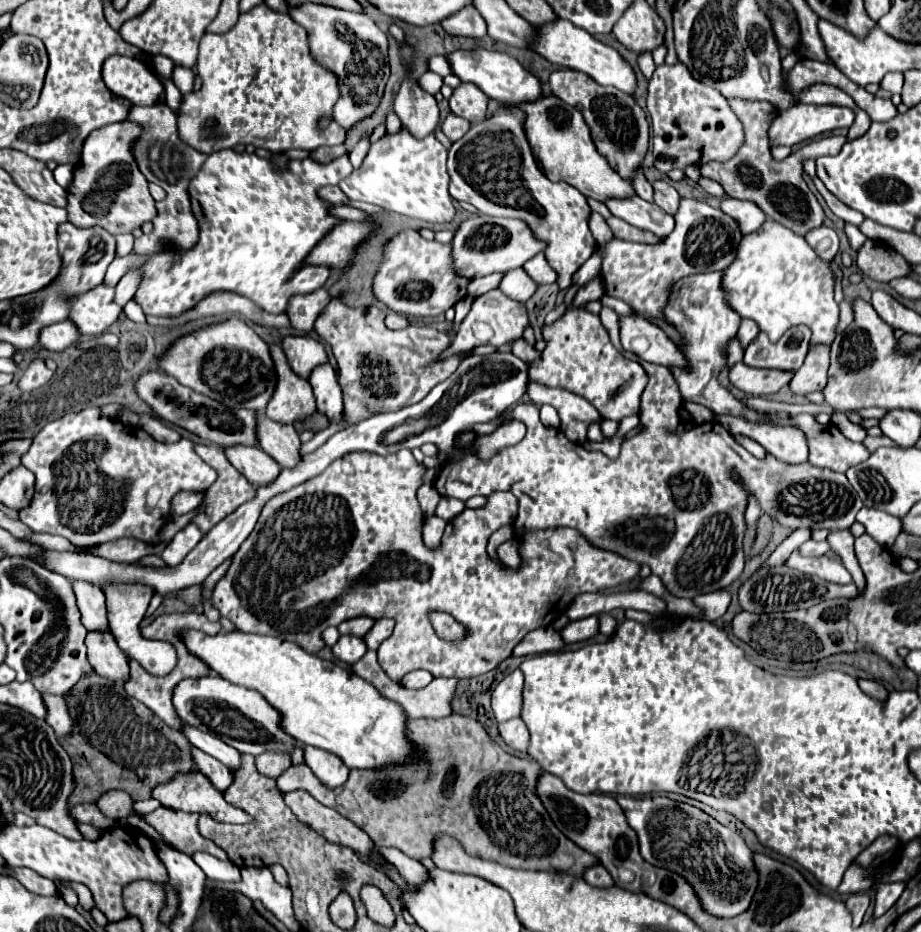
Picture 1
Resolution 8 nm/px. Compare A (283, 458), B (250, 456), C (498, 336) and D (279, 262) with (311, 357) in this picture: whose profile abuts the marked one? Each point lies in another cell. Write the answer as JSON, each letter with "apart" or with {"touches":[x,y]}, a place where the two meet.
{"A":"apart","B":"apart","C":"apart","D":"apart"}

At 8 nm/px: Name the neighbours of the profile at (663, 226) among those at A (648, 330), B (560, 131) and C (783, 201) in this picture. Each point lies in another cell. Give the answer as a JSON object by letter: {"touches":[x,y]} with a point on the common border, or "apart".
{"A":"apart","B":{"touches":[619,197]},"C":"apart"}

